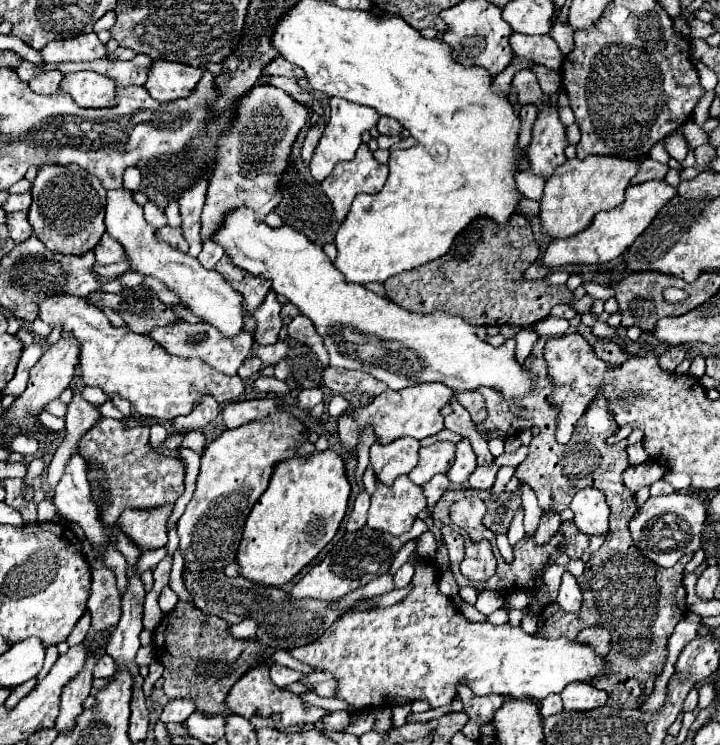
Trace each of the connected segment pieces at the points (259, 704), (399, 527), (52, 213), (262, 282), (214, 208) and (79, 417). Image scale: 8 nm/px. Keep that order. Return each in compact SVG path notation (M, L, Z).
M260 660L254 668L250 668L232 686L232 690L228 694L228 708L232 712L244 716L244 718L250 718L254 714L258 714L258 716L270 716L270 714L278 712L282 716L282 724L286 724L286 726L300 724L300 722L318 722L326 714L326 710L314 708L314 706L306 706L306 704L302 704L302 700L296 694L292 694L288 690L280 690L276 684L272 684L270 678L268 678L268 662L264 662L264 660Z
M408 476L396 478L390 486L376 480L376 492L372 494L368 512L368 528L392 536L406 534L424 506L426 496L422 494L422 488L412 484Z
M44 166L44 170L38 170L32 184L32 206L28 220L34 234L48 250L80 256L90 252L106 232L104 206L106 190L98 178L92 178L86 170L80 170L80 166Z
M222 256L222 260L216 264L216 270L226 278L226 282L234 290L240 290L240 294L244 294L244 300L246 300L244 306L248 306L248 312L256 310L264 302L266 294L270 292L272 282L268 278L254 276L254 274L248 274L246 270L240 270L226 256Z
M270 84L254 86L236 108L236 120L218 140L218 162L208 186L202 210L202 240L212 240L222 228L224 218L240 206L252 208L258 220L264 220L280 202L278 178L288 166L288 154L298 132L306 124L308 112L290 94Z
M72 386L74 390L74 398L68 404L68 414L66 414L66 436L62 440L62 444L58 446L48 470L46 470L46 500L54 498L54 490L60 482L60 478L64 476L64 468L68 464L68 460L76 454L78 444L82 440L82 436L96 426L102 420L100 408L94 404L88 404L86 400L80 398L80 392Z

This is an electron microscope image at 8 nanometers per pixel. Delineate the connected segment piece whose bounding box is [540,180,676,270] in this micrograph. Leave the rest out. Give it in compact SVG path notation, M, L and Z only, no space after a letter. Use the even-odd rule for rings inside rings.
M648 180L642 184L628 186L626 200L612 210L598 212L594 220L582 232L568 236L568 238L550 238L548 248L540 256L540 262L552 270L560 266L570 266L570 264L590 266L590 264L612 262L632 246L632 242L646 230L646 226L652 222L658 210L672 196L676 196L676 188L668 186L664 180Z

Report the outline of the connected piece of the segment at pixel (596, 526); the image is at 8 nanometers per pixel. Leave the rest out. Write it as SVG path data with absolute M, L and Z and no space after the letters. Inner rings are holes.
M596 488L578 490L570 502L570 510L574 512L574 522L580 532L588 536L608 532L610 510L600 490Z

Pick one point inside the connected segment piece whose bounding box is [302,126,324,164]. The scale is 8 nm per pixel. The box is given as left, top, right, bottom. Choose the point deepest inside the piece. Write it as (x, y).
(313, 137)

